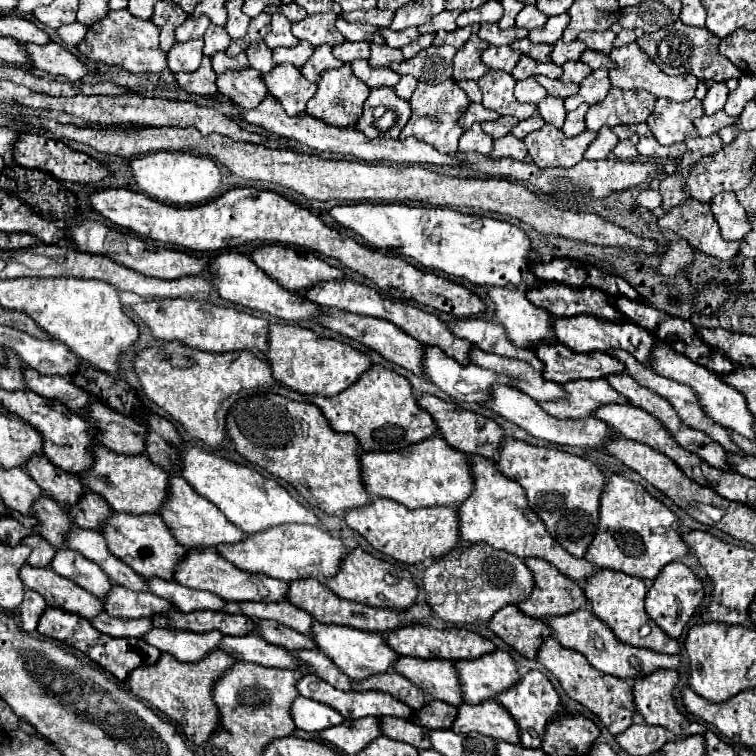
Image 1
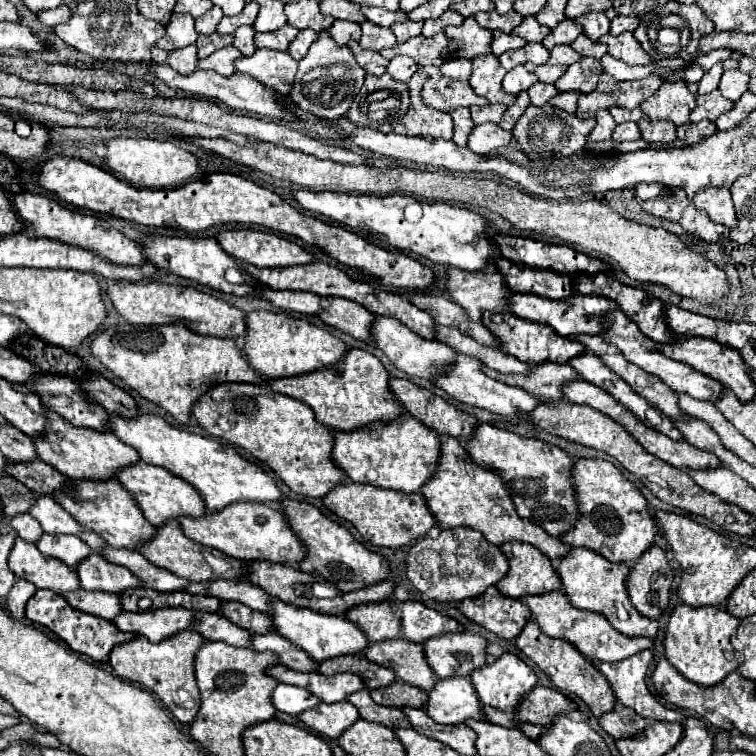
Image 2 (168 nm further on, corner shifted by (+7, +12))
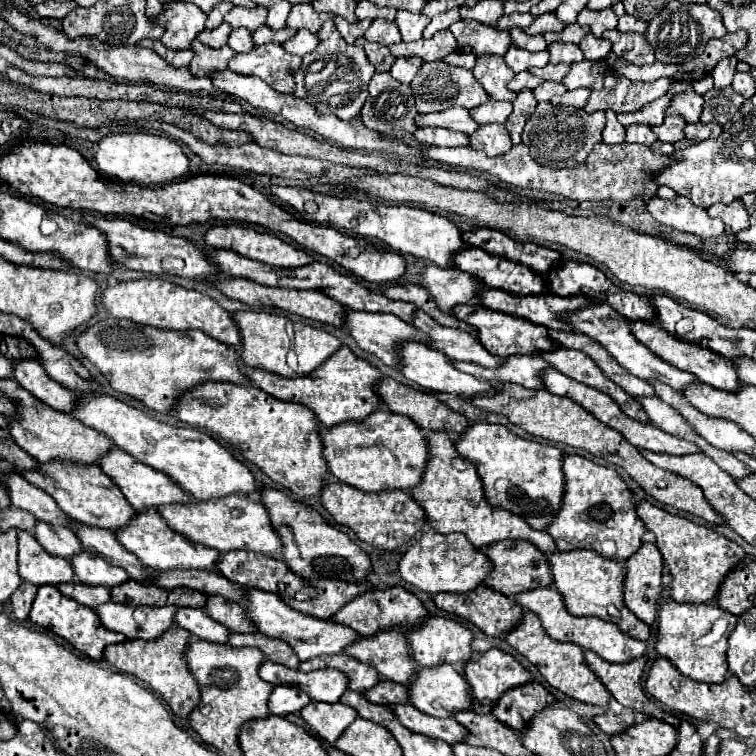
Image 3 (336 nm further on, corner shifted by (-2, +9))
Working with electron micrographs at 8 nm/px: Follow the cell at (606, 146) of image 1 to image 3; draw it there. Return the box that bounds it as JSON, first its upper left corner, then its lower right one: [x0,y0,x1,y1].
[603,111,625,143]

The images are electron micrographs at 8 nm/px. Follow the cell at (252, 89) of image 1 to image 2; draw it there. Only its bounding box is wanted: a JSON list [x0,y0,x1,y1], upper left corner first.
[198,46,242,76]

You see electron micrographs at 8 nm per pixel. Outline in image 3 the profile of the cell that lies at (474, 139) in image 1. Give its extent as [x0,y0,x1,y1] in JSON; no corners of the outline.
[417,107,479,135]

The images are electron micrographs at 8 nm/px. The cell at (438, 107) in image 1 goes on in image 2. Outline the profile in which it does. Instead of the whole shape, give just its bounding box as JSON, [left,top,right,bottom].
[394,74,452,140]

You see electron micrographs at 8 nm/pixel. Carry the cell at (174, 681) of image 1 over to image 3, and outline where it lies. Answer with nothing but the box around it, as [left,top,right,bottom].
[105,625,201,719]

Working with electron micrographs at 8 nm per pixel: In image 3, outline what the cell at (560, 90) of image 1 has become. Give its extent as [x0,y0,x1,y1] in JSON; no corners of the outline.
[531,63,571,81]

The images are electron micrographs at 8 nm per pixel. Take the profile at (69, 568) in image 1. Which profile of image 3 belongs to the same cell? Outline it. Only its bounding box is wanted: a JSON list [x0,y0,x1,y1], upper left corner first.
[35,521,81,559]

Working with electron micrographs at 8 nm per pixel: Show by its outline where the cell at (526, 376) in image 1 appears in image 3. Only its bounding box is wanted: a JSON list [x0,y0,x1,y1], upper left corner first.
[413,311,503,369]

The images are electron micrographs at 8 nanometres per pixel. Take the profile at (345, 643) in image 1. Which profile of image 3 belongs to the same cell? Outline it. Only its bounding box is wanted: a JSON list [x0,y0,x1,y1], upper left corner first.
[245,589,361,661]

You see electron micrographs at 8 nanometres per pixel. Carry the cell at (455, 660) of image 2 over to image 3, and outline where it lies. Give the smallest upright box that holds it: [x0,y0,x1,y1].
[405,617,473,667]

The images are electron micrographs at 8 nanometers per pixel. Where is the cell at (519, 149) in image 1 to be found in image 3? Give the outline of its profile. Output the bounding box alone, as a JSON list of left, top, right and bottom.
[469,125,513,157]

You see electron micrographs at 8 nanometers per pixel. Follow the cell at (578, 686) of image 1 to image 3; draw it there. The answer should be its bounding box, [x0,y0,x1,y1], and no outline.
[505,611,611,707]

